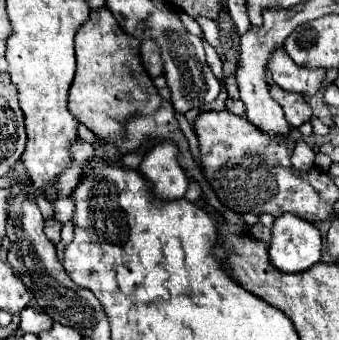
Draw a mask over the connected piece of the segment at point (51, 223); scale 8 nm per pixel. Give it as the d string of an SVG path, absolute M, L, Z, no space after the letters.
M48 220L46 224L44 224L44 234L48 236L48 240L52 242L52 244L58 244L60 242L60 222L56 222L56 220Z

